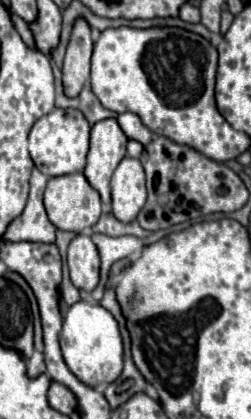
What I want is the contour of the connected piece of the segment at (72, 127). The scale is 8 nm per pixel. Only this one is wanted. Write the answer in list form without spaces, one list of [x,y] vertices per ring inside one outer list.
[[[72,108],[52,110],[32,126],[28,136],[28,146],[34,166],[48,178],[82,172],[86,166],[88,136],[90,136],[90,126],[80,110],[72,110]]]

